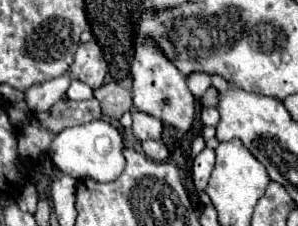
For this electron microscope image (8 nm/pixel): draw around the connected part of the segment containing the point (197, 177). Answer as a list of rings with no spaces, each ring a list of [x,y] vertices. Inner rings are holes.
[[[205,148],[197,158],[193,159],[192,179],[195,182],[197,194],[205,192],[205,186],[209,182],[209,174],[215,166],[215,152],[211,148]]]

